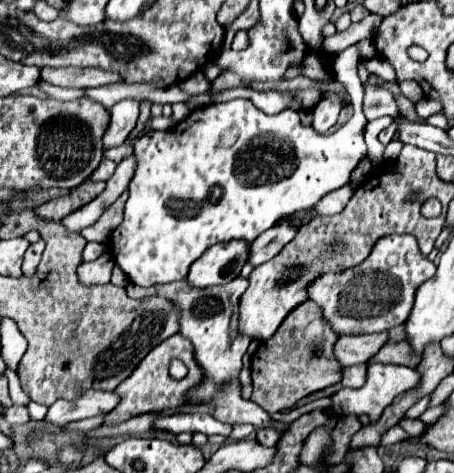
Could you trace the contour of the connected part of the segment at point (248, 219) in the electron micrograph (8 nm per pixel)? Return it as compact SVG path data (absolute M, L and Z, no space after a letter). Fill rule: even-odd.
M347 47L345 51L335 55L335 79L347 89L355 113L333 135L319 135L311 127L305 127L295 111L267 115L259 111L251 101L235 99L231 103L213 103L203 109L199 107L175 127L167 131L149 131L139 137L135 151L137 173L129 185L125 217L121 221L121 227L117 227L113 231L113 237L109 237L107 241L115 265L129 277L129 281L139 287L151 287L185 279L191 263L195 263L211 245L231 239L245 239L249 243L255 241L279 219L297 211L311 209L323 195L347 185L353 169L363 159L369 159L373 163L363 141L367 119L361 113L363 83L357 75L359 59L361 53L357 47Z

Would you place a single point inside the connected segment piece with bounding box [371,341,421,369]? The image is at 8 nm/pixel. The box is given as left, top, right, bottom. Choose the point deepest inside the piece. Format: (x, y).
(399, 353)

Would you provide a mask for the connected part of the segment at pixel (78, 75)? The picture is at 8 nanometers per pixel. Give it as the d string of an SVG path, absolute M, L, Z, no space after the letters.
M43 67L41 69L41 81L47 81L57 87L101 87L109 83L121 83L123 77L115 71L103 71L103 69L81 69L81 67Z

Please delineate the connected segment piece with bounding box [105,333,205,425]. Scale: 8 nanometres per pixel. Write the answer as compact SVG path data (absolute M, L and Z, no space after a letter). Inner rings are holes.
M175 333L171 335L169 339L165 339L163 343L159 343L141 363L139 367L131 373L131 377L127 377L119 387L117 387L117 393L121 397L121 403L105 417L105 425L117 425L117 423L123 423L127 421L129 417L135 417L135 415L141 415L141 413L159 413L159 411L175 411L179 413L179 407L183 405L191 405L191 399L189 399L189 391L195 389L197 385L201 385L205 379L203 379L203 369L201 365L197 363L195 359L195 353L193 353L193 345L189 339L185 339L181 333ZM177 357L181 359L187 367L189 367L189 373L185 379L181 381L175 381L169 377L169 361Z

